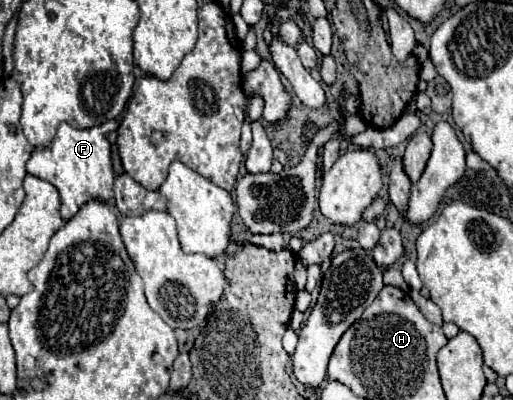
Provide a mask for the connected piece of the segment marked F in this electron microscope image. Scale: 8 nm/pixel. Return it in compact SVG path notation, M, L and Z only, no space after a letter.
M114 119L92 129L74 129L68 123L60 123L52 145L44 149L36 149L30 161L26 163L26 171L30 175L44 179L58 189L62 199L60 215L64 221L72 219L84 203L94 199L114 205L114 193L112 193L114 171L110 163L108 133L115 131L118 125L119 123Z

